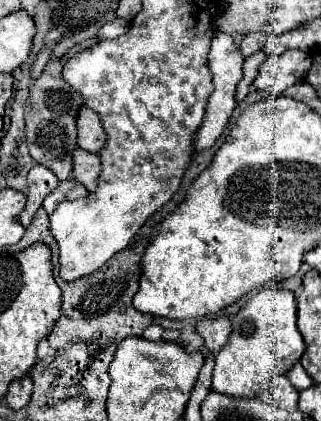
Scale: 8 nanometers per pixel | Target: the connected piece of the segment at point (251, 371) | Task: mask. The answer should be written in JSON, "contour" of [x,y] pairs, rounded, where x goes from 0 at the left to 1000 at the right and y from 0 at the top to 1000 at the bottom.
{"contour":[[[894,684],[807,689],[788,708],[776,708],[776,717],[732,751],[720,751],[720,779],[726,789],[713,798],[713,817],[701,817],[670,841],[670,879],[664,879],[657,922],[688,936],[801,941],[838,917],[850,893],[888,888],[950,836],[950,812],[925,784],[925,703],[913,689],[894,689]]]}

